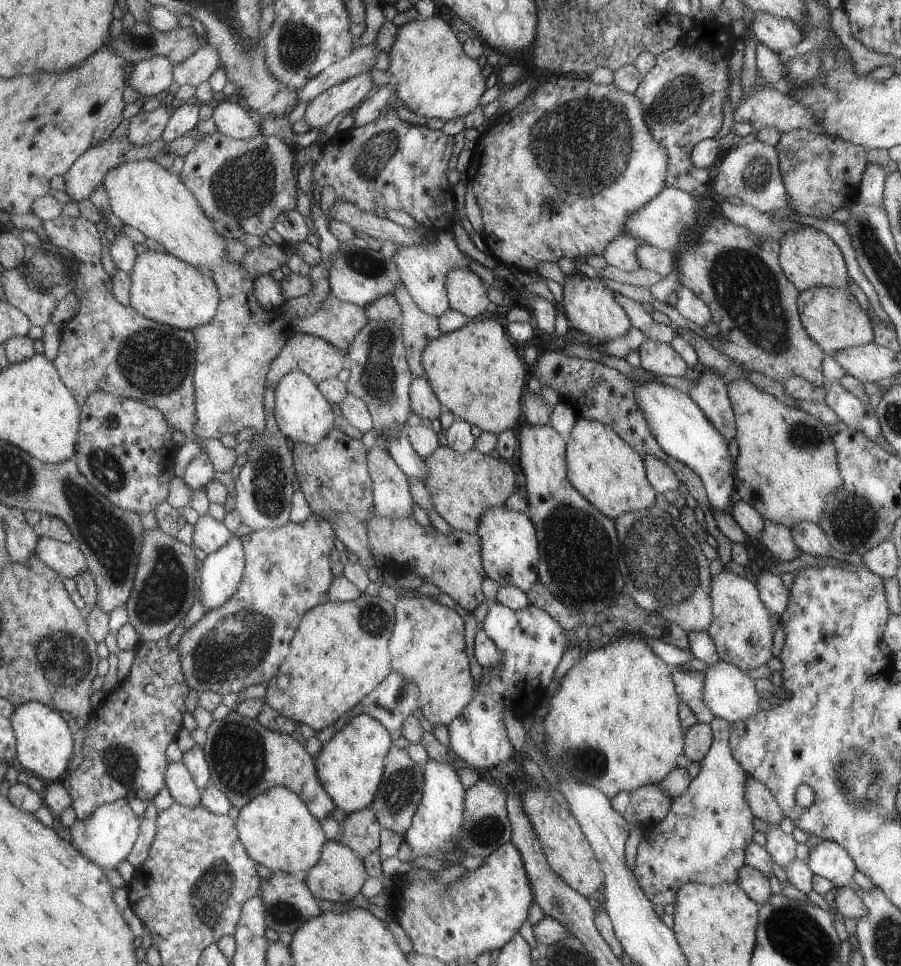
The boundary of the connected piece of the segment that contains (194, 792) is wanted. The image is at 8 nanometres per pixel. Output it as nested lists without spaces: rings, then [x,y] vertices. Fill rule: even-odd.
[[[182,761],[170,763],[166,770],[166,786],[176,803],[186,808],[196,808],[201,804],[200,789]]]

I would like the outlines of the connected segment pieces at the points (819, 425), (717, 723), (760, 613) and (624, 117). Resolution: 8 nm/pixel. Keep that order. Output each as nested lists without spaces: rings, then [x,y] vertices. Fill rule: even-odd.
[[[744,378],[732,380],[728,396],[737,426],[736,490],[741,500],[752,504],[764,520],[785,527],[798,522],[818,525],[825,514],[826,498],[844,484],[829,425],[758,390]]]
[[[715,718],[710,726],[713,730],[713,743],[708,754],[698,762],[700,772],[693,775],[688,788],[680,796],[671,799],[668,814],[658,822],[657,832],[652,832],[652,824],[648,826],[646,842],[643,842],[642,838],[637,848],[633,873],[653,906],[675,904],[678,890],[689,883],[702,883],[711,887],[737,882],[738,874],[746,864],[746,849],[756,832],[754,813],[745,797],[748,774],[737,758],[734,758],[733,749],[729,746],[733,723],[723,718]]]
[[[722,571],[713,576],[713,624],[710,636],[717,643],[718,656],[743,671],[758,668],[774,658],[772,653],[772,618],[762,602],[760,589],[750,580],[732,572]]]
[[[553,75],[536,79],[536,86],[522,102],[512,108],[510,112],[496,117],[488,132],[485,132],[484,136],[478,140],[470,161],[466,163],[468,182],[472,184],[482,212],[483,230],[480,234],[485,240],[488,253],[509,268],[532,270],[533,276],[538,274],[536,268],[540,262],[542,264],[544,262],[558,263],[561,258],[583,261],[592,254],[603,254],[606,246],[622,233],[622,228],[626,226],[630,217],[662,190],[662,186],[668,181],[669,174],[669,154],[666,152],[666,148],[653,137],[653,133],[645,121],[645,108],[635,95],[623,93],[613,84],[600,85],[594,83],[590,78],[582,76]]]

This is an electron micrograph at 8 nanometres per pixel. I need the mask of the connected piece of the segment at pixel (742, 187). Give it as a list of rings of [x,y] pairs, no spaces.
[[[756,141],[745,146],[735,146],[720,159],[716,165],[717,175],[713,182],[714,190],[724,201],[740,198],[745,205],[752,205],[759,211],[774,212],[790,207],[788,188],[781,174],[780,152],[777,147]]]

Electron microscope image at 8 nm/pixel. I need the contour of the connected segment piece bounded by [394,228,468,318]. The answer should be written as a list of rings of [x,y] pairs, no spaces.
[[[453,229],[439,231],[438,238],[433,243],[420,246],[398,245],[396,248],[396,268],[400,271],[400,278],[410,292],[416,306],[426,312],[428,316],[438,318],[449,308],[449,298],[446,290],[446,275],[454,267],[467,266],[466,256],[458,249]]]

